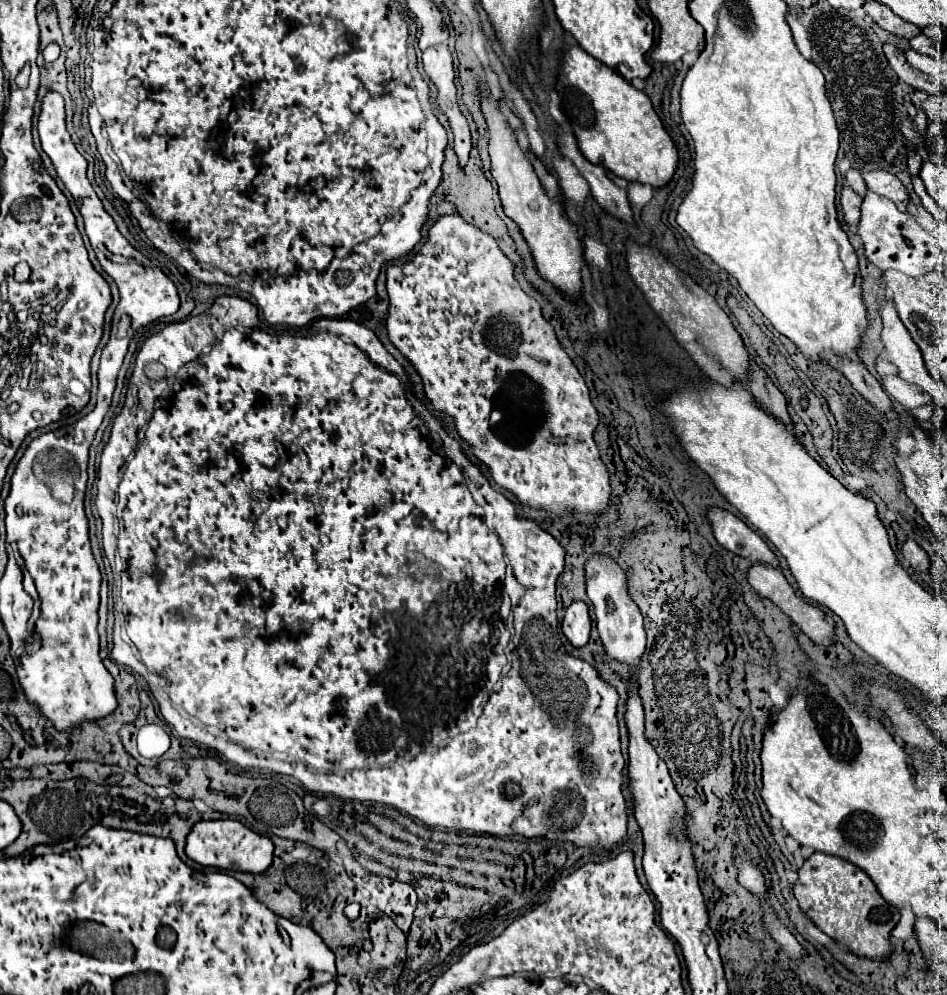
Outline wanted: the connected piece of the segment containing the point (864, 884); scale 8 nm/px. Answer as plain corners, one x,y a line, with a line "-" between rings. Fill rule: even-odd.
814,852
798,868
798,880
792,884
794,898
800,908
806,908
806,916
830,938
848,946
854,954
866,958
888,958
890,952
890,930
900,920
900,912
884,902
876,892
874,882
860,868
850,862

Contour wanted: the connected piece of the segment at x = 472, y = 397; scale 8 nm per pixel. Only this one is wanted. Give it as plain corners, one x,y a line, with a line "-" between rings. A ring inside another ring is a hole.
440,216
436,224
428,232
426,244
420,248
420,252
406,264
390,264
386,268
386,290
388,290
388,318
386,318
386,330
390,342
402,352
402,356
414,366
418,376
424,384
424,396
430,400
432,408
436,412
448,414
454,420
454,428
458,436
470,444
472,454
490,470
494,482
512,492
520,506
524,508
540,508
552,514
566,514
566,512
582,512
582,514
602,514
610,504
610,474
608,468
604,468
604,462
600,460
600,450
594,442
594,430
598,426
598,412
594,404
590,402
588,388
584,384
584,378
568,358
568,354
562,350
560,342
556,340
554,328
544,320
540,312
540,304
530,298
516,282
514,278
514,264
502,254
496,240
476,226
468,224
460,216

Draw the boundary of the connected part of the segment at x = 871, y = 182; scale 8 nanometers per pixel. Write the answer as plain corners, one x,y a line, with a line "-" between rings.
872,170
872,172
864,174
864,180
866,180
866,184
868,184
868,188
872,192
890,198
898,206
900,212
906,212
908,192
906,192
902,182
894,174
884,172
884,170

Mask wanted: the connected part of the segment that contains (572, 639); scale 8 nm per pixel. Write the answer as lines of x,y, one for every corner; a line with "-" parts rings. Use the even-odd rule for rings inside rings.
572,602
562,620
562,632
574,648
582,648
590,638
590,616
584,602

